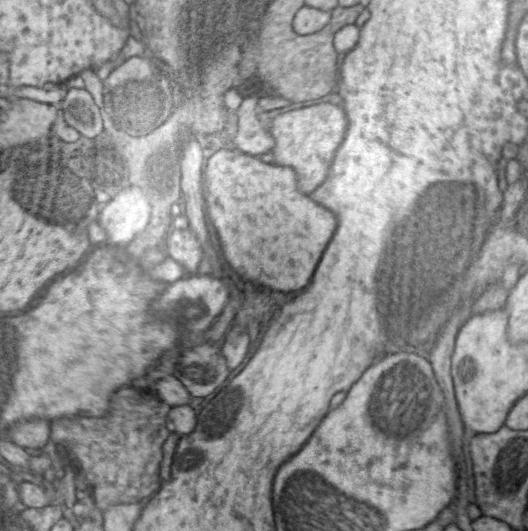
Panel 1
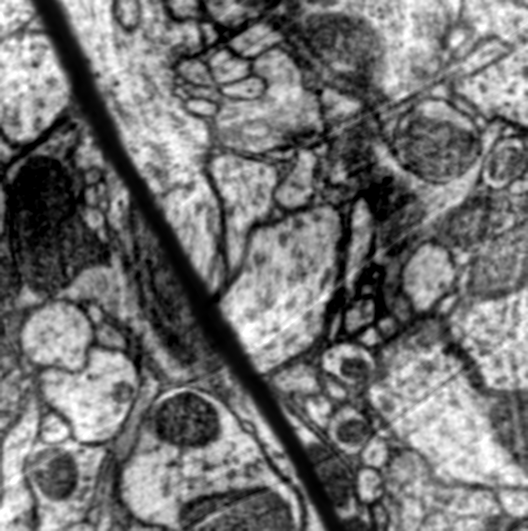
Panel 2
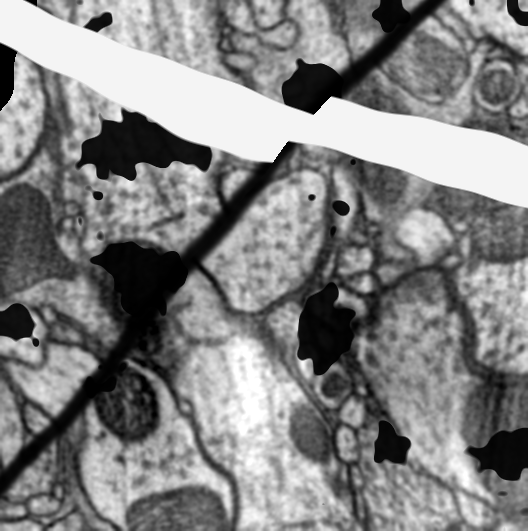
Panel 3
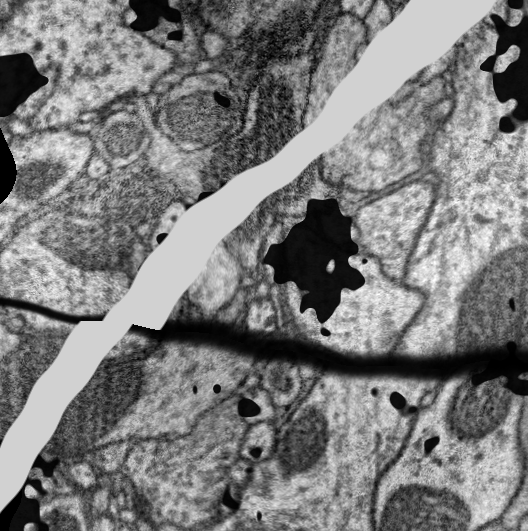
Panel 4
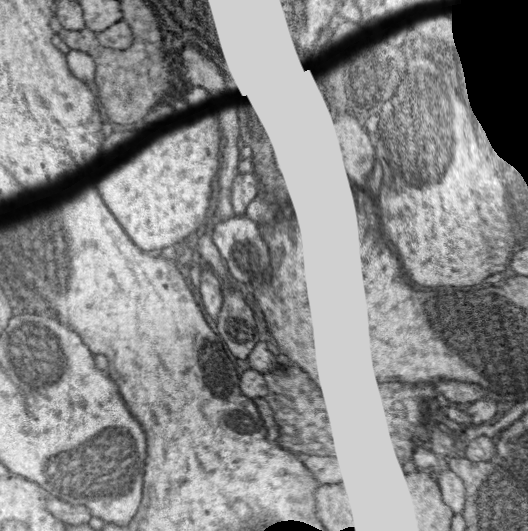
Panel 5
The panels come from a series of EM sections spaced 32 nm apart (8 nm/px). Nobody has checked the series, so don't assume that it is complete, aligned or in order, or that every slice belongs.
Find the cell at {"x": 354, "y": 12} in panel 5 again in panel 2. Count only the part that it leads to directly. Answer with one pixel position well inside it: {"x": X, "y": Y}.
{"x": 441, "y": 91}

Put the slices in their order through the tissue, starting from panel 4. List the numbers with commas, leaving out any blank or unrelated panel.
4, 3, 2, 1, 5

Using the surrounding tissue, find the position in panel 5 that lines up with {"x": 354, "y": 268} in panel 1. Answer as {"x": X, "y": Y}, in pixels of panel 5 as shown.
{"x": 87, "y": 231}

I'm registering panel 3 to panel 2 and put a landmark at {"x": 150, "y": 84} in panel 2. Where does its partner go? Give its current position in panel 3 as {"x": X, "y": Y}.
{"x": 198, "y": 38}

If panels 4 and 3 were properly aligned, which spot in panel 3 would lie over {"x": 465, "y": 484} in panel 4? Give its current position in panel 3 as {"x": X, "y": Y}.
{"x": 132, "y": 487}

